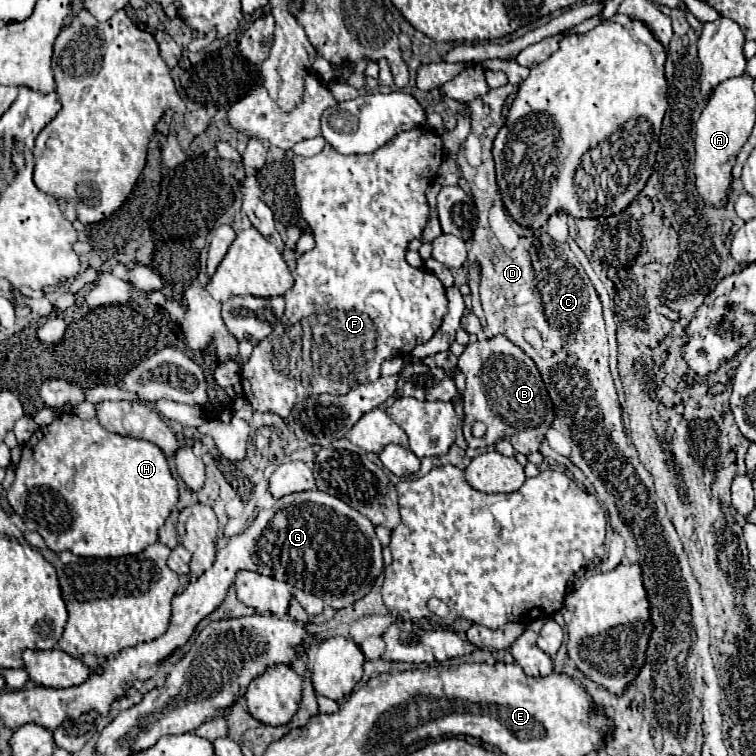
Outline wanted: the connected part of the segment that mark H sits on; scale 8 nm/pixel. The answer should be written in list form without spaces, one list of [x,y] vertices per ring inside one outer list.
[[[61,413],[51,425],[47,427],[39,427],[31,439],[23,445],[23,453],[21,453],[21,461],[17,465],[17,475],[13,485],[7,489],[7,501],[11,505],[11,509],[23,519],[25,527],[31,531],[39,531],[41,537],[45,539],[45,545],[55,551],[61,553],[65,549],[73,551],[79,557],[123,557],[123,555],[137,555],[141,553],[147,545],[157,541],[157,531],[159,527],[169,519],[171,509],[177,505],[179,499],[179,483],[173,477],[173,471],[167,463],[165,453],[151,441],[143,441],[143,439],[133,439],[133,437],[121,437],[117,433],[111,433],[107,429],[103,429],[99,425],[97,419],[81,419],[73,413]]]

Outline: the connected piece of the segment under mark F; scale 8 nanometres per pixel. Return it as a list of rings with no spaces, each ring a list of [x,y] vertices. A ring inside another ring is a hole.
[[[413,129],[413,131],[403,131],[399,135],[395,135],[389,143],[385,143],[383,147],[379,147],[377,151],[369,153],[369,155],[341,155],[339,151],[333,151],[333,147],[325,145],[325,149],[313,157],[301,157],[301,155],[295,155],[293,157],[293,169],[295,169],[295,175],[293,175],[293,183],[295,183],[295,189],[297,189],[297,195],[299,195],[299,209],[301,209],[301,215],[303,219],[307,221],[307,225],[311,227],[313,231],[313,237],[315,237],[315,249],[301,255],[297,259],[297,267],[293,271],[293,279],[295,279],[295,285],[285,293],[285,315],[283,315],[283,321],[281,321],[281,333],[271,333],[269,337],[265,337],[255,349],[253,349],[253,355],[251,359],[245,363],[241,375],[243,375],[243,393],[245,393],[245,399],[253,405],[255,411],[275,411],[277,415],[281,415],[283,419],[287,419],[291,407],[299,401],[299,389],[297,385],[301,385],[301,397],[305,399],[307,395],[311,393],[333,393],[333,395],[343,395],[345,391],[349,391],[349,387],[357,385],[357,383],[369,383],[369,381],[375,381],[379,377],[379,369],[381,369],[381,363],[385,359],[391,359],[391,357],[401,357],[403,353],[409,355],[415,345],[419,343],[425,343],[433,337],[433,333],[441,327],[441,321],[447,313],[447,297],[445,297],[445,289],[441,285],[441,281],[427,269],[417,269],[417,267],[411,267],[407,261],[405,261],[405,253],[407,253],[407,247],[413,239],[421,237],[421,231],[427,223],[427,213],[429,213],[429,207],[427,207],[427,199],[425,199],[425,189],[429,187],[429,183],[437,177],[437,171],[439,171],[439,165],[443,161],[443,143],[441,143],[441,137],[437,133],[433,133],[431,129]]]

